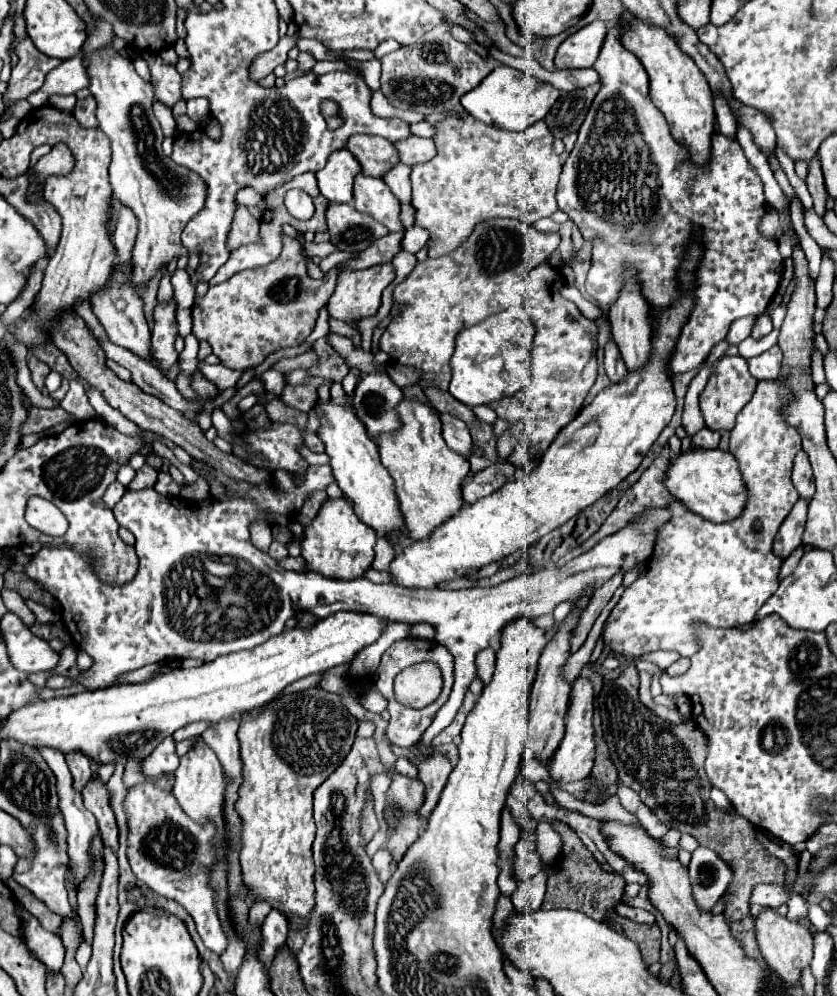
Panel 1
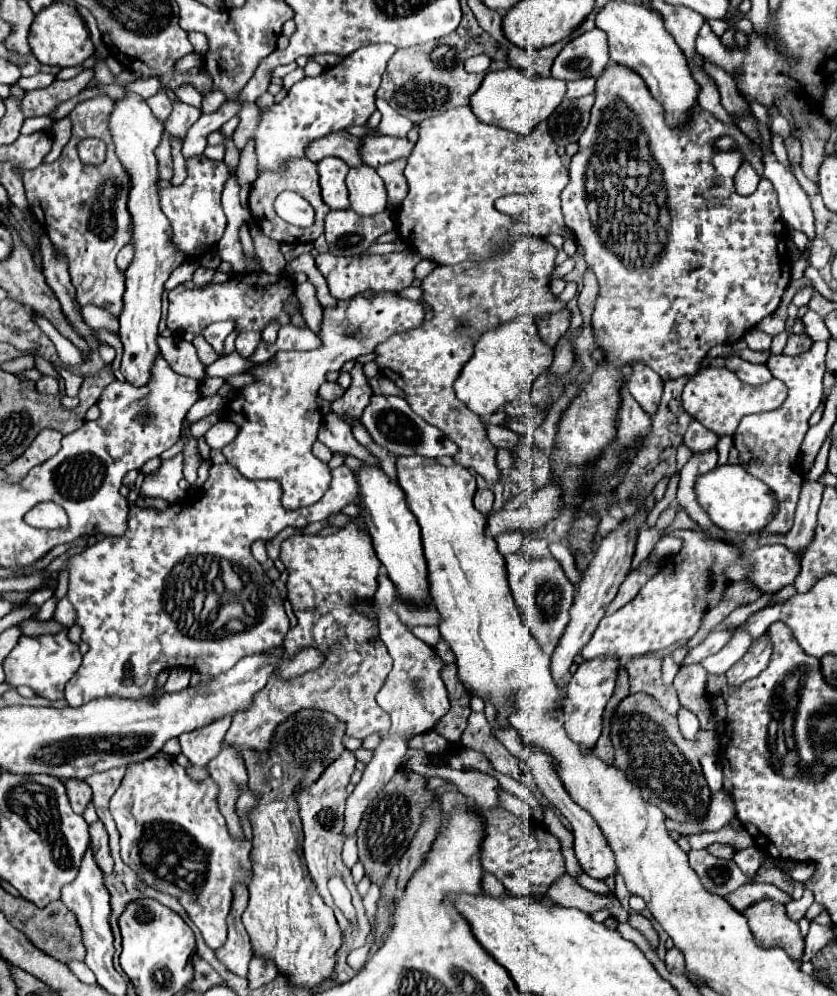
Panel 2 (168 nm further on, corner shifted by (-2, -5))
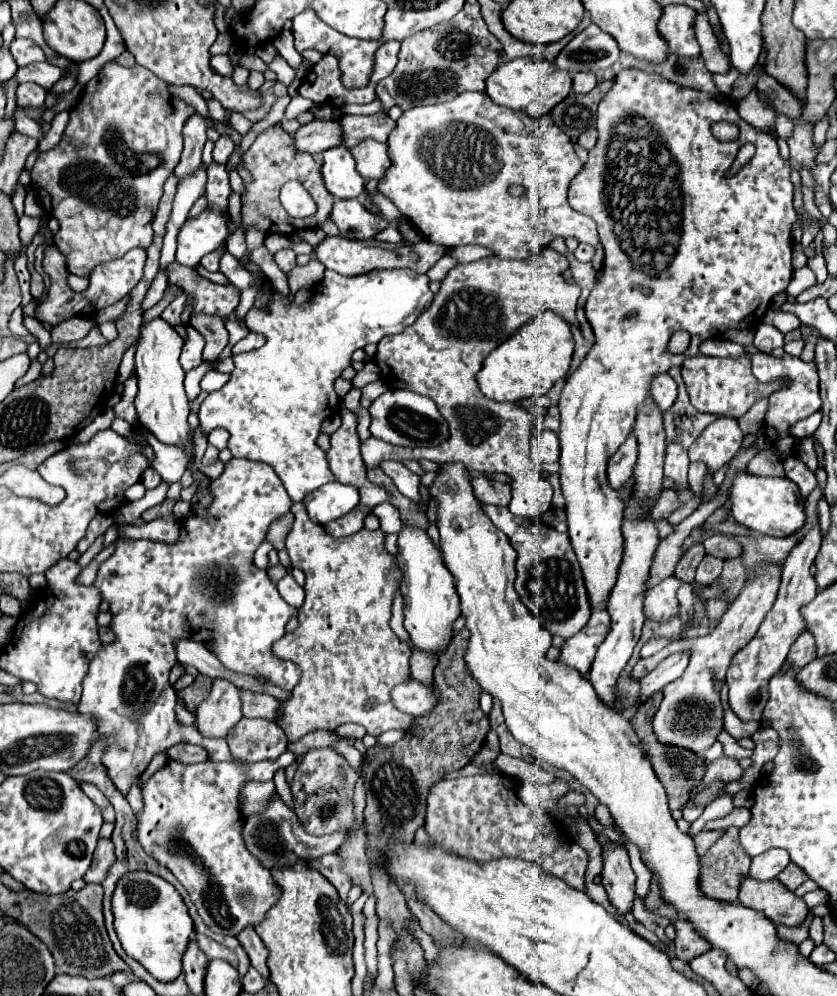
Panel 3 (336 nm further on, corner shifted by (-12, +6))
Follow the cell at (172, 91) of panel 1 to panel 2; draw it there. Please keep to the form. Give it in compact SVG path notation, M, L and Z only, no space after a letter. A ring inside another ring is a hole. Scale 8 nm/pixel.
M176 99L176 101L172 101L172 115L170 115L170 121L166 123L166 131L176 137L186 137L186 131L198 119L198 115L200 115L200 111L196 107L186 105Z

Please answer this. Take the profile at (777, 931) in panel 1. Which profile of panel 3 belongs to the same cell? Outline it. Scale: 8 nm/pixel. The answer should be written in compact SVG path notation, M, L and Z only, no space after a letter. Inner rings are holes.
M746 876L746 880L740 882L738 902L746 908L760 908L774 924L798 926L808 914L804 900L776 878L758 882L752 876Z

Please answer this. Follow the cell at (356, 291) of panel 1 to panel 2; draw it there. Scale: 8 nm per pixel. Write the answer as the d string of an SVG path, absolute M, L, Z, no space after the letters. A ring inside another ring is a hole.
M406 249L399 253L390 253L384 257L378 255L360 255L360 257L336 257L332 253L322 253L316 257L318 271L326 277L330 295L338 301L352 299L362 293L398 293L414 281L414 267L422 257L414 249Z

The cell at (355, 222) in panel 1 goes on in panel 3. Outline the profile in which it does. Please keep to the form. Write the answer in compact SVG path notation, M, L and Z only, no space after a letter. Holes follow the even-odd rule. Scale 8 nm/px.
M358 198L336 200L330 220L338 226L344 238L356 238L356 240L374 238L378 232L388 228L388 222L368 212Z

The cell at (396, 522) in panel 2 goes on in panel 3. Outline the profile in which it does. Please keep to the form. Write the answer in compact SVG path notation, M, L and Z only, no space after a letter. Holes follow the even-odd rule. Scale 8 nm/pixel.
M408 528L398 534L398 566L402 570L400 592L404 596L404 628L414 648L440 656L454 638L452 624L460 616L460 600L456 600L456 588L452 574L444 568L440 550L432 544L428 534L420 528Z

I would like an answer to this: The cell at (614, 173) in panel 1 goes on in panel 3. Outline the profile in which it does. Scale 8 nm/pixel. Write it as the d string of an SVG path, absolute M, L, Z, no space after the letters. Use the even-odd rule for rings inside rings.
M622 70L598 106L596 128L600 134L598 144L590 150L584 170L572 180L568 192L570 206L580 214L592 216L598 224L604 248L602 276L584 306L596 342L584 362L566 378L558 402L562 422L558 432L560 482L566 498L568 536L578 556L592 608L606 604L616 584L624 550L620 530L624 502L608 486L608 458L630 436L636 412L648 396L652 376L696 356L698 344L706 338L722 336L730 328L756 328L762 322L770 300L790 284L794 272L790 262L790 226L798 220L792 208L790 164L780 156L772 136L756 132L738 116L736 102L728 96L680 88L642 70ZM722 120L740 128L736 140L720 142L714 138L712 124ZM746 142L756 146L754 158L734 178L724 178L738 148ZM648 228L650 244L644 244L644 230ZM684 256L688 256L688 272L684 272ZM678 330L686 330L692 338L684 354L668 352L668 340Z

